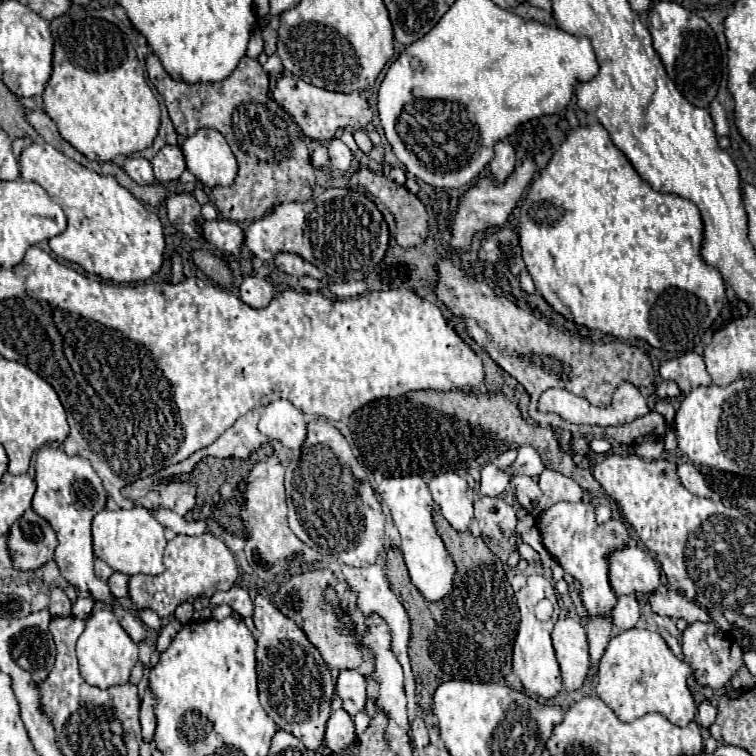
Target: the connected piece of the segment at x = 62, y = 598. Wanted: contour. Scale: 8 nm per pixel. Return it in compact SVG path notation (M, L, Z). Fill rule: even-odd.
M52 589L52 593L50 593L50 615L52 617L62 617L62 615L70 615L70 607L72 607L72 603L70 603L70 599L68 599L68 595L62 591L62 589Z

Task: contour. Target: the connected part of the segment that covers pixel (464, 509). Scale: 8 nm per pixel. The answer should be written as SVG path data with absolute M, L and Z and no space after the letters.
M448 471L430 481L432 499L440 505L444 519L456 529L466 531L472 519L472 489L458 473Z

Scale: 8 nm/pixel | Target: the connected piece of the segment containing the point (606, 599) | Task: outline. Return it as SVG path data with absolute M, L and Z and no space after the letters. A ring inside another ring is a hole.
M584 499L578 503L558 503L552 505L546 513L538 517L538 529L542 533L544 547L558 559L558 563L566 569L566 573L574 575L582 583L582 603L590 613L590 621L586 623L586 629L590 629L588 645L590 645L590 659L592 659L592 673L596 673L596 665L610 641L612 625L608 611L614 607L616 595L610 589L608 581L608 561L606 557L628 543L628 527L618 517L610 519L604 525L598 525L594 519L594 505Z

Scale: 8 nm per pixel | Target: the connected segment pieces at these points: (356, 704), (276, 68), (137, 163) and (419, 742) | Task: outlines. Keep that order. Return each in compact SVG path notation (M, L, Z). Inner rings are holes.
M346 669L340 671L338 683L336 683L336 693L342 699L344 711L348 711L350 717L354 717L358 711L364 711L366 705L366 677L360 675L358 671Z
M270 55L268 61L264 63L264 71L266 71L268 75L272 75L272 77L276 77L278 73L282 73L282 69L284 69L284 67L282 67L278 55Z
M130 157L122 169L140 185L152 185L156 181L150 161L144 157Z
M416 717L416 719L412 721L410 729L412 729L412 741L414 741L414 747L416 747L418 751L424 749L424 747L428 745L428 729L426 729L422 717Z

